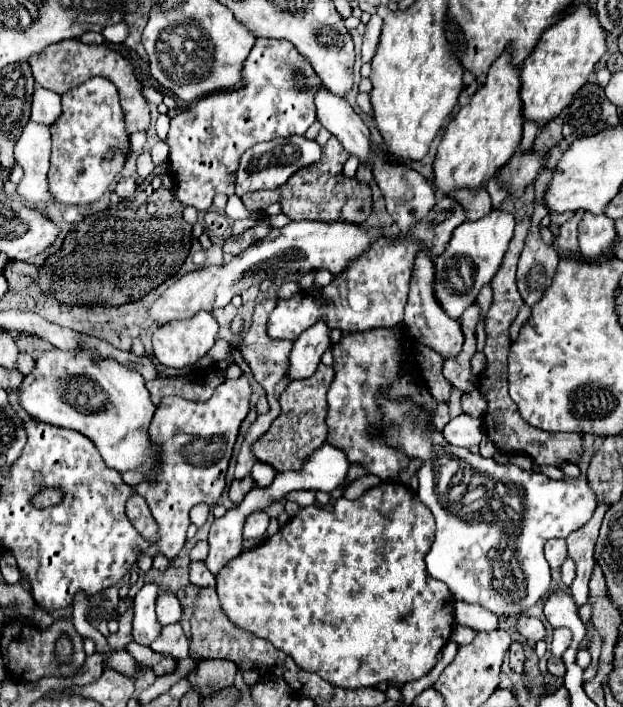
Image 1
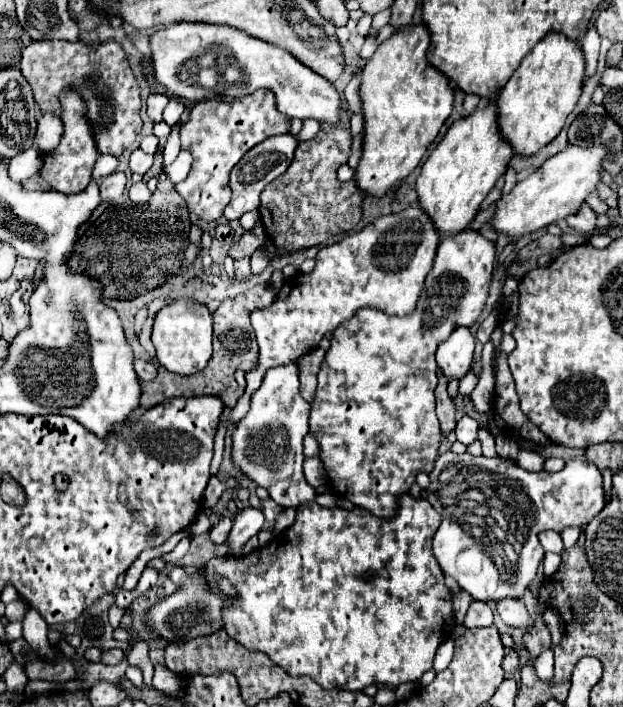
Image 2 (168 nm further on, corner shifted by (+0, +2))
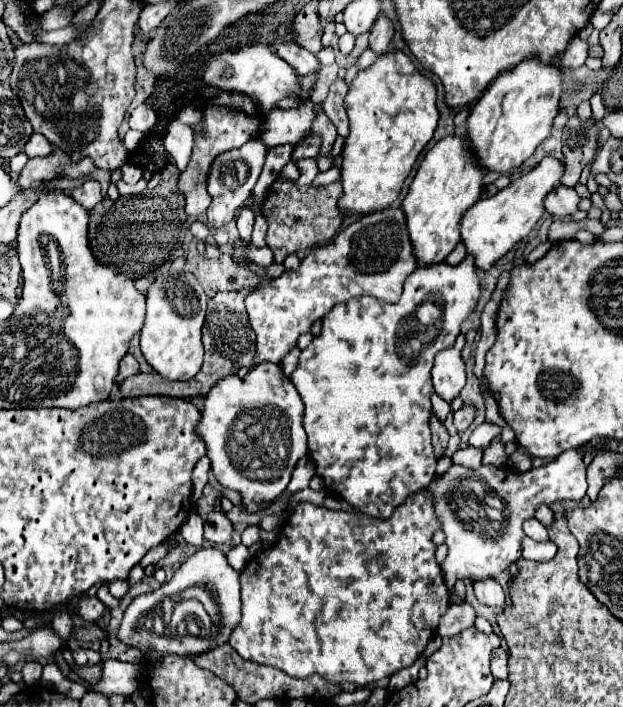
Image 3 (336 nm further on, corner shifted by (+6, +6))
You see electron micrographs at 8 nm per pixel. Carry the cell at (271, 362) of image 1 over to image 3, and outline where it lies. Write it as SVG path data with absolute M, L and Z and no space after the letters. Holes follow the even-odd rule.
M242 289L242 291L226 291L226 293L216 293L210 301L208 301L208 313L206 313L206 323L202 327L202 343L204 343L204 349L206 349L206 355L204 355L204 365L200 369L200 373L190 379L188 383L186 381L168 381L164 379L162 375L158 373L138 373L138 375L132 375L128 379L124 379L120 383L120 391L122 391L122 397L128 399L128 397L140 397L140 395L152 395L152 391L164 391L164 395L168 397L188 397L188 399L194 399L194 397L200 397L206 393L224 377L228 375L234 375L240 367L254 367L252 363L252 357L254 357L254 349L256 349L256 335L252 333L250 329L250 323L248 323L248 315L246 315L246 309L244 309L244 299L252 293L254 289Z

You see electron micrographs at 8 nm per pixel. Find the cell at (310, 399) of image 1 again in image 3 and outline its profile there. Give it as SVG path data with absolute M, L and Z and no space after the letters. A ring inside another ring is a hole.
M296 347L296 349L292 349L292 353L288 353L288 357L284 357L284 361L280 363L280 367L282 367L282 371L290 377L292 373L294 373L294 369L298 367L298 357L300 357L300 349Z

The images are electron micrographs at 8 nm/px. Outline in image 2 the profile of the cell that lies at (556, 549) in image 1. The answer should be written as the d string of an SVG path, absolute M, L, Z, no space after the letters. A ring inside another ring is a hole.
M542 531L540 535L540 543L544 547L544 551L552 551L552 553L560 553L564 549L562 545L562 537L560 533L554 533L554 531Z

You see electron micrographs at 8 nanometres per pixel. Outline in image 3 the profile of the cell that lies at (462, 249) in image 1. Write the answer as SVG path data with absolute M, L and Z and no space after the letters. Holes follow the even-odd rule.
M466 255L458 265L448 265L446 261L422 265L404 283L404 293L398 303L384 303L376 297L356 297L344 305L336 305L336 309L324 317L322 333L302 351L300 365L296 373L290 375L290 381L304 403L308 455L312 457L324 487L330 493L340 495L356 511L388 519L400 501L418 489L424 489L434 479L438 459L432 449L428 427L432 409L430 397L434 393L430 371L434 355L452 345L460 335L460 327L474 311L480 291L482 285L472 255ZM426 301L434 301L442 313L430 325L422 325L416 317L418 307Z

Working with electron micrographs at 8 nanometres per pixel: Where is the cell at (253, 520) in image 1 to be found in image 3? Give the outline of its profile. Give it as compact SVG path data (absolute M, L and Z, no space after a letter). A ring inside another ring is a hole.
M214 511L208 515L204 523L204 537L212 543L230 543L234 535L234 525L222 511Z

